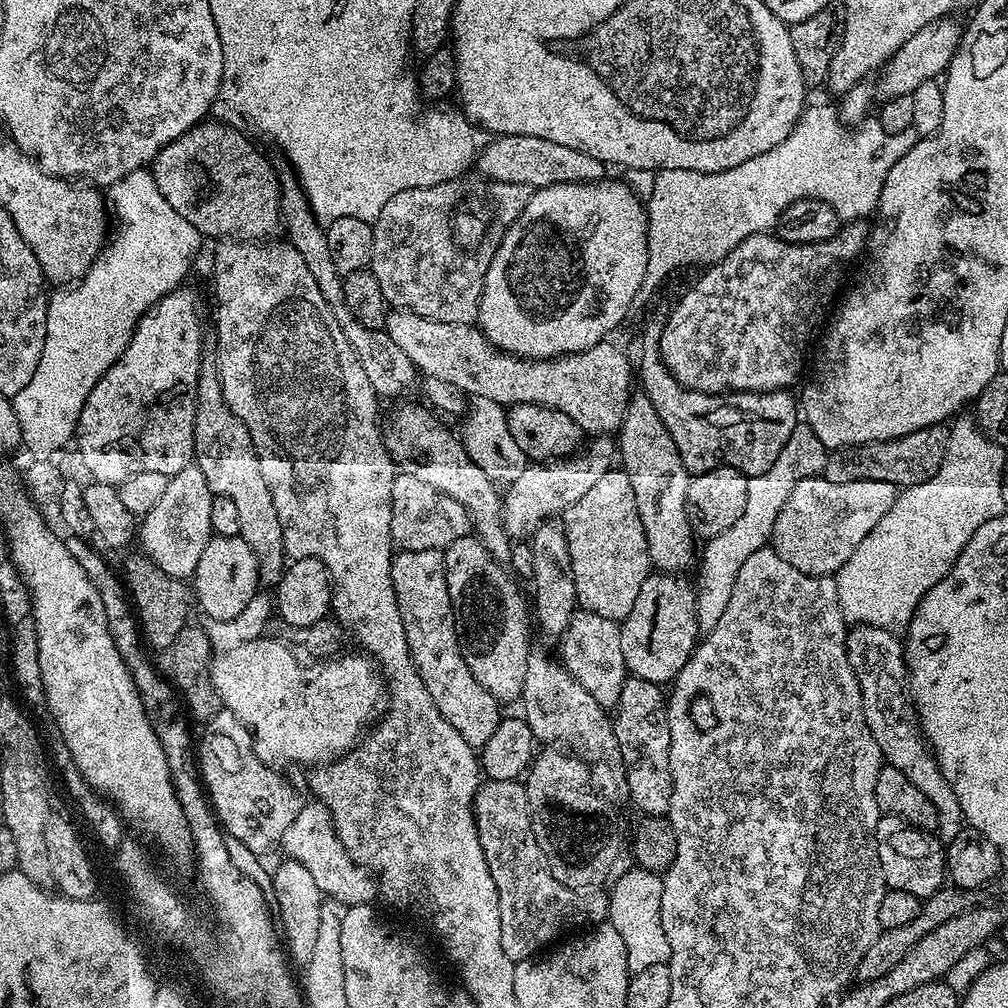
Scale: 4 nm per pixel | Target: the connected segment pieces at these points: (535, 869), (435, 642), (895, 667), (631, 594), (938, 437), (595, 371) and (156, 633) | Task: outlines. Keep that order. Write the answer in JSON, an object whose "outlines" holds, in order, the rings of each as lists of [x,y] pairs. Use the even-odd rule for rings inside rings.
{"outlines":[[[[485,779],[476,791],[474,811],[478,838],[486,854],[486,866],[490,866],[490,878],[494,878],[494,886],[498,890],[502,950],[506,950],[506,958],[514,961],[527,960],[573,930],[584,930],[607,921],[607,891],[584,891],[562,886],[562,882],[550,874],[542,850],[537,848],[534,840],[526,790],[519,779]],[[520,840],[526,840],[525,844],[520,844]]],[[[438,548],[434,550],[414,550],[413,552],[397,551],[392,558],[392,581],[394,582],[394,590],[398,598],[398,610],[402,614],[402,622],[406,630],[406,642],[410,646],[410,654],[412,655],[414,666],[422,678],[422,682],[426,682],[426,691],[430,694],[430,698],[434,698],[434,706],[438,706],[442,718],[446,718],[446,722],[450,722],[450,726],[454,726],[454,730],[458,730],[458,734],[462,734],[462,738],[466,738],[469,746],[481,750],[486,746],[486,742],[489,741],[498,727],[502,717],[502,711],[500,711],[502,704],[501,701],[494,698],[494,694],[490,694],[490,690],[486,690],[486,686],[482,686],[482,682],[478,682],[478,678],[474,678],[474,674],[470,674],[470,666],[466,666],[466,658],[460,649],[460,633],[456,626],[456,615],[452,613],[450,590],[446,586],[446,566],[444,565],[443,551]]],[[[858,624],[849,627],[846,650],[850,658],[850,666],[858,678],[858,686],[862,694],[862,714],[866,726],[870,726],[870,734],[874,734],[874,742],[878,742],[878,750],[883,763],[894,770],[902,770],[930,802],[938,810],[938,836],[941,841],[953,840],[965,827],[966,821],[962,810],[958,806],[958,794],[946,782],[942,770],[936,761],[936,753],[932,751],[927,740],[924,739],[924,730],[920,726],[920,717],[916,715],[916,705],[912,702],[910,695],[910,673],[908,663],[904,661],[904,646],[901,637],[895,632],[887,632],[878,626],[869,624]]],[[[616,466],[602,474],[602,478],[598,478],[598,483],[583,498],[578,498],[574,506],[563,512],[562,527],[570,546],[570,566],[574,574],[577,605],[583,611],[593,612],[601,618],[623,622],[634,607],[638,590],[642,590],[642,582],[646,582],[653,571],[646,530],[642,530],[642,518],[638,514],[638,502],[634,498],[634,485],[627,474]]],[[[944,424],[926,426],[922,430],[914,430],[914,434],[906,434],[893,440],[879,440],[865,444],[846,444],[842,448],[829,451],[828,461],[823,475],[830,482],[890,482],[897,489],[903,490],[934,478],[938,466],[942,466],[942,458],[946,458],[948,445],[948,428]]],[[[392,310],[388,313],[388,323],[386,331],[390,338],[394,338],[394,343],[406,353],[406,358],[410,358],[410,362],[415,366],[417,373],[425,376],[433,375],[434,378],[440,378],[445,382],[450,382],[456,386],[458,391],[462,391],[469,397],[481,396],[482,398],[492,398],[494,402],[498,402],[505,406],[514,404],[537,404],[538,406],[546,406],[554,410],[562,410],[562,414],[566,414],[566,418],[570,418],[580,428],[584,434],[612,434],[619,429],[620,424],[624,420],[624,415],[628,412],[628,397],[634,391],[634,364],[624,357],[624,352],[620,348],[615,348],[612,342],[595,344],[590,346],[590,350],[582,350],[581,352],[571,352],[569,356],[553,356],[551,360],[527,360],[525,356],[511,356],[509,352],[501,352],[493,344],[491,344],[479,327],[470,324],[451,324],[450,322],[434,322],[430,318],[422,318],[413,312],[405,312],[403,310]]],[[[148,555],[132,556],[124,564],[122,580],[130,597],[131,607],[140,625],[140,631],[147,647],[171,649],[178,630],[189,623],[188,600],[190,604],[190,588],[183,579],[171,577],[160,569]]]]}

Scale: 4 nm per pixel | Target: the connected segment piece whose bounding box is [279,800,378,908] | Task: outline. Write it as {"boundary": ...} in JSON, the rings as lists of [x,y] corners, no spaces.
{"boundary":[[[317,800],[301,805],[297,817],[290,822],[279,842],[287,859],[306,866],[313,875],[321,895],[341,907],[352,907],[355,904],[372,904],[378,896],[378,885],[375,876],[366,868],[355,864],[348,851],[337,837],[332,824],[332,816],[323,803]]]}

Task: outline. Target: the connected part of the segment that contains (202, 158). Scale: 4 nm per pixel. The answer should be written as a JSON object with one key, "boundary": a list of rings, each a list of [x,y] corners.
{"boundary":[[[201,122],[196,125],[195,128],[191,128],[186,134],[182,134],[177,140],[174,142],[170,142],[163,150],[160,151],[159,154],[156,155],[155,160],[152,161],[150,165],[150,175],[154,178],[154,182],[158,186],[158,190],[162,194],[162,198],[166,198],[166,202],[170,202],[170,206],[174,206],[174,210],[178,210],[178,214],[182,214],[182,218],[186,218],[186,222],[190,222],[190,226],[194,226],[194,230],[198,230],[201,234],[201,237],[208,238],[208,236],[224,236],[220,238],[227,238],[232,242],[264,242],[269,238],[275,237],[272,236],[276,231],[280,232],[282,228],[282,217],[280,215],[280,179],[278,177],[277,171],[272,170],[271,164],[268,162],[267,158],[263,156],[262,153],[259,152],[258,149],[255,148],[254,145],[251,144],[250,141],[244,137],[245,133],[241,131],[239,128],[233,128],[229,124],[222,124],[211,122],[212,124],[208,124],[209,122]]]}

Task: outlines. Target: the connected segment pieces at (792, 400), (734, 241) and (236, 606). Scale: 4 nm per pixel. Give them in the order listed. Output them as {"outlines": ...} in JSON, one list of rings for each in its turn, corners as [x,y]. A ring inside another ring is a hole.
{"outlines":[[[[658,319],[652,320],[644,328],[644,353],[638,360],[638,384],[648,395],[650,402],[654,402],[654,410],[658,418],[670,430],[670,438],[674,438],[674,446],[678,446],[678,454],[686,466],[689,474],[709,472],[715,468],[733,468],[744,473],[745,476],[757,476],[770,466],[774,466],[774,458],[782,454],[782,446],[786,446],[786,438],[794,430],[798,422],[798,400],[788,390],[778,392],[725,392],[713,394],[711,392],[695,392],[682,386],[670,374],[670,370],[660,358],[660,330],[662,324]]],[[[809,103],[807,107],[805,107],[804,115],[801,116],[800,121],[796,123],[794,126],[794,130],[784,139],[782,142],[778,142],[778,146],[774,146],[774,150],[766,150],[766,154],[758,154],[758,158],[750,158],[750,162],[742,162],[742,166],[734,166],[730,170],[722,170],[721,172],[699,172],[698,170],[666,170],[665,168],[659,169],[655,173],[656,176],[652,180],[652,193],[649,194],[648,200],[646,196],[646,211],[648,213],[648,237],[646,238],[646,274],[642,278],[642,286],[638,286],[638,290],[634,294],[634,298],[632,299],[632,312],[638,314],[638,312],[647,306],[648,302],[651,300],[652,295],[656,292],[656,287],[659,286],[660,283],[663,282],[664,278],[674,269],[680,267],[684,260],[688,264],[700,264],[699,266],[711,266],[713,264],[717,264],[722,258],[726,258],[726,254],[730,254],[730,250],[734,250],[734,246],[738,246],[741,242],[743,242],[746,238],[750,238],[751,236],[757,236],[760,232],[768,232],[769,230],[775,229],[780,222],[780,216],[792,203],[796,200],[801,200],[802,198],[806,198],[809,196],[810,198],[814,198],[815,200],[821,200],[822,202],[826,202],[829,204],[831,208],[836,211],[838,215],[840,215],[841,221],[844,222],[856,222],[859,221],[861,218],[868,218],[864,216],[872,216],[873,213],[876,211],[876,207],[880,205],[880,195],[882,194],[882,182],[886,182],[886,174],[890,174],[890,166],[894,166],[894,162],[898,162],[898,158],[902,158],[902,154],[904,153],[906,147],[906,140],[903,135],[901,136],[888,136],[884,130],[882,130],[879,126],[879,122],[876,118],[868,118],[865,119],[863,122],[855,125],[849,126],[844,123],[843,120],[840,119],[837,109],[835,107],[832,108],[828,104],[812,104]],[[684,248],[684,260],[682,257],[679,256],[678,253],[682,251]]],[[[213,535],[198,561],[197,570],[190,580],[194,600],[200,603],[203,614],[209,620],[225,620],[242,614],[246,606],[258,595],[261,587],[258,562],[254,550],[246,546],[240,536]]]]}

